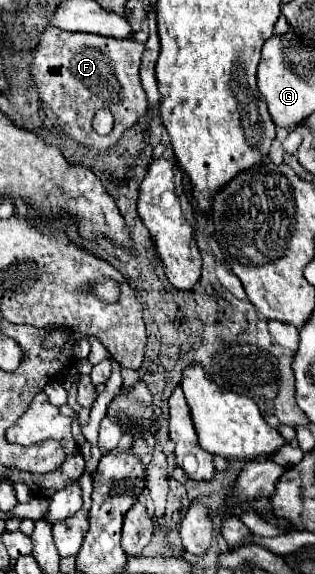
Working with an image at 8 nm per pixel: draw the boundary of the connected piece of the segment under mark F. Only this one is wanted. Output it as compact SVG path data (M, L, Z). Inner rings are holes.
M47 27L33 51L29 73L41 101L53 111L67 135L85 147L107 151L117 145L123 131L141 119L149 107L139 79L141 55L143 43L133 37L115 39L95 33L71 33L57 27ZM103 107L111 107L115 117L115 129L105 137L95 133L91 127L95 111Z

